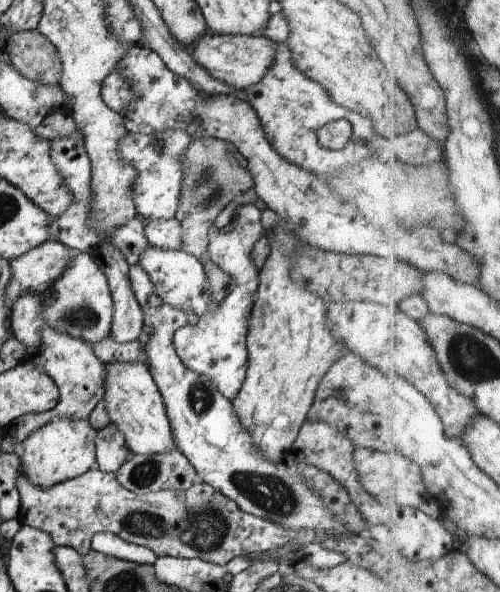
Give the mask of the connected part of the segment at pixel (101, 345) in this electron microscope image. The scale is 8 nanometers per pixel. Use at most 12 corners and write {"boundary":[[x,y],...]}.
{"boundary":[[111,337],[91,344],[104,365],[147,364],[141,341],[117,343]]}

